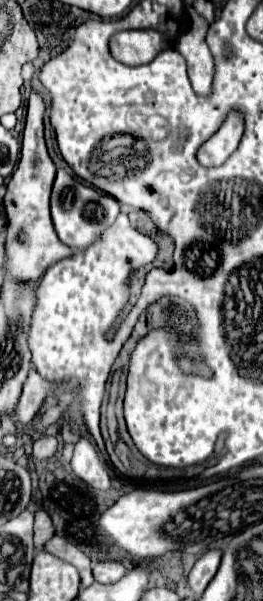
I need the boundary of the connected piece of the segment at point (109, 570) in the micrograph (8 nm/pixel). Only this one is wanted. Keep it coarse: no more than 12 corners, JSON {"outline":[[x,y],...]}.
{"outline":[[98,562],[94,578],[100,584],[118,582],[126,574],[120,562]]}

